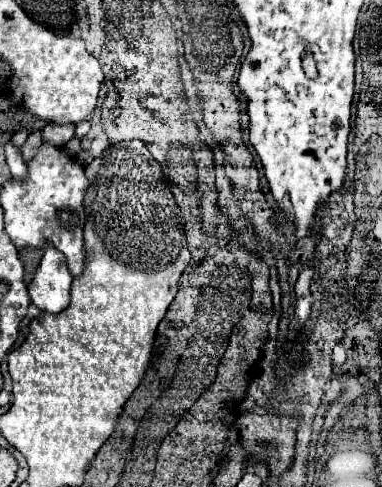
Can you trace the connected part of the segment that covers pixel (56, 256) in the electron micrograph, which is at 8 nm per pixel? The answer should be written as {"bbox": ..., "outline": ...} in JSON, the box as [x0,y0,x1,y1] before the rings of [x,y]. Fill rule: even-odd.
{"bbox":[29,247,71,313],"outline":[[[45,247],[45,255],[33,281],[29,283],[29,295],[37,309],[45,313],[61,313],[69,307],[69,289],[71,289],[71,273],[67,269],[63,253],[53,247]]]}

